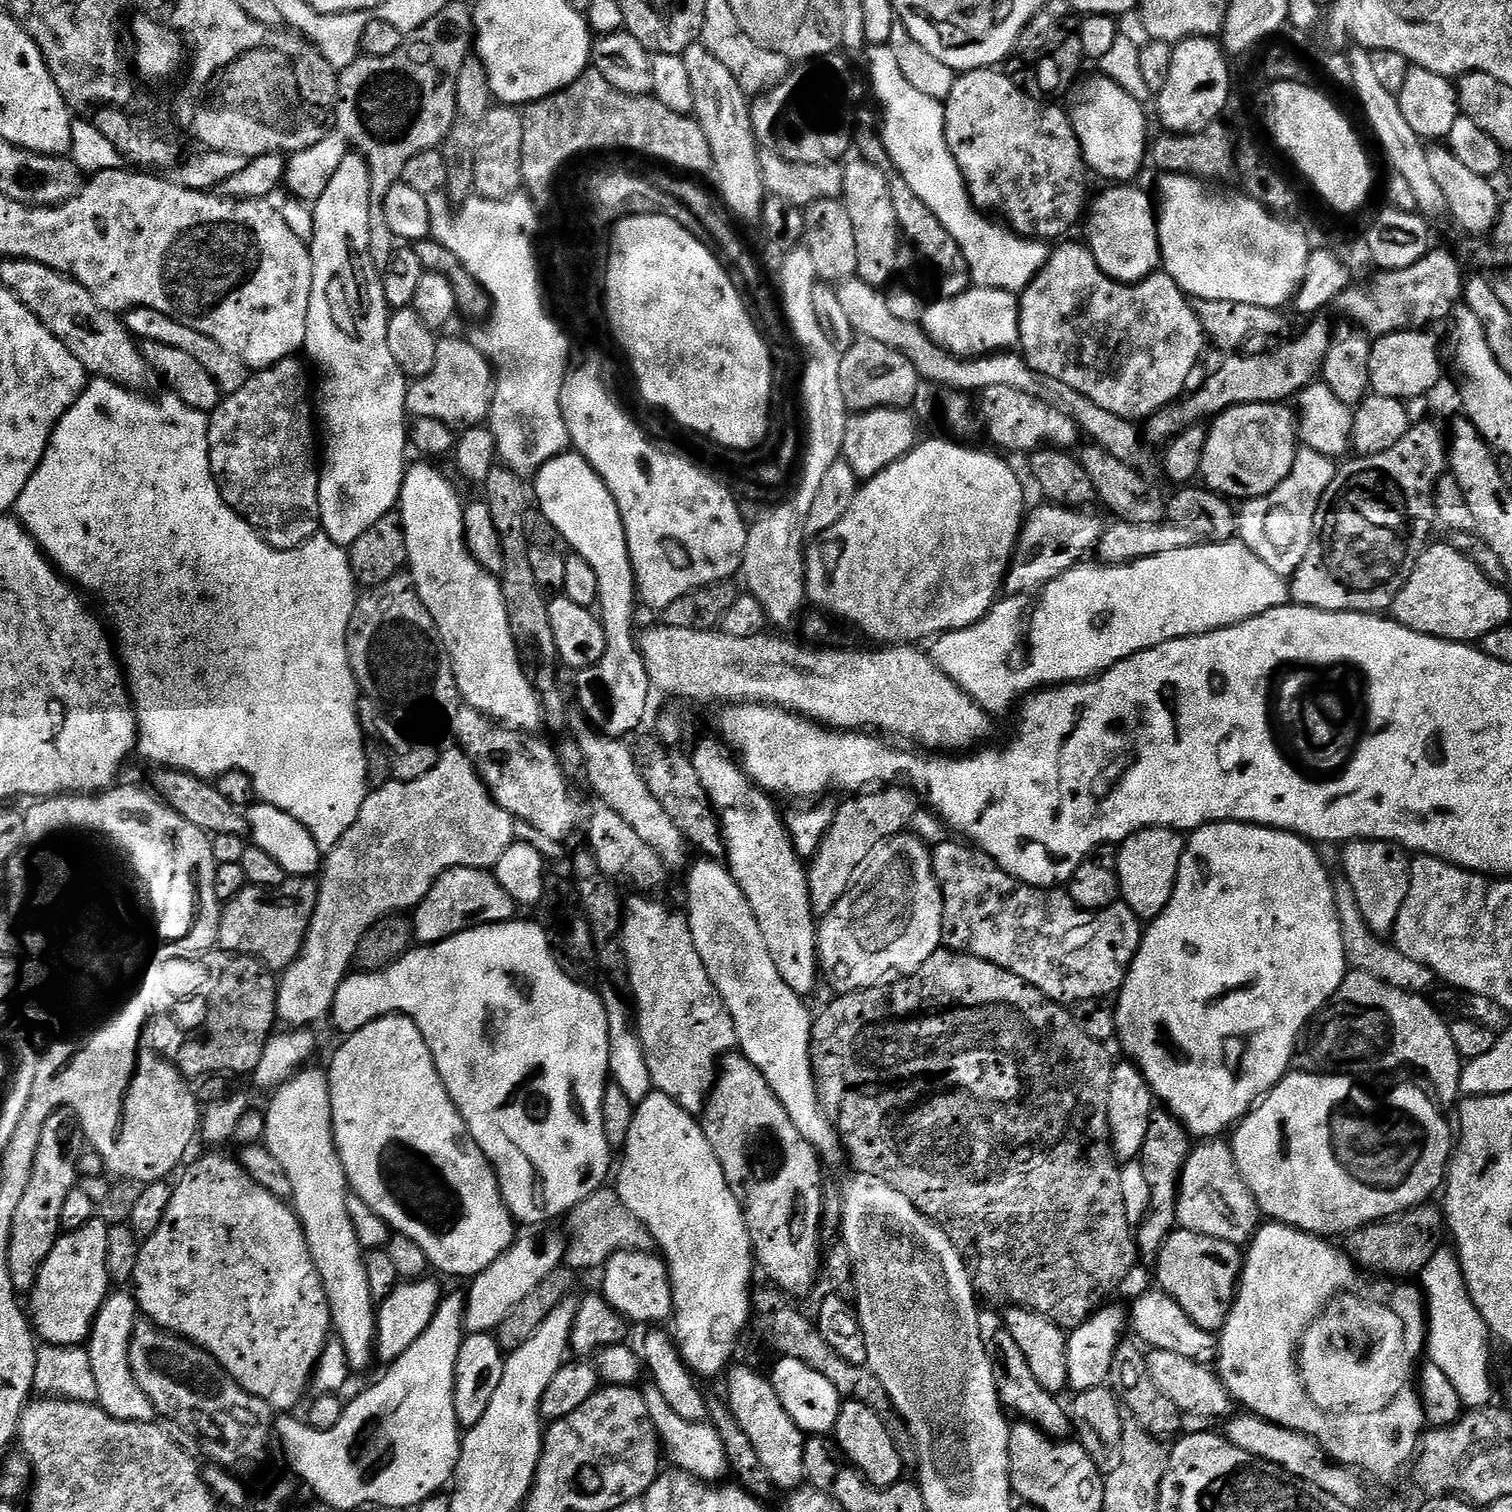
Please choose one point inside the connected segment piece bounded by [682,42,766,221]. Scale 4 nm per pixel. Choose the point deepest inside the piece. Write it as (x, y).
(719, 105)

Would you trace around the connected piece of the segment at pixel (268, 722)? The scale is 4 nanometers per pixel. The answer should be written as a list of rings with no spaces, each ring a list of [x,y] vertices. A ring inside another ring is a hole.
[[[93,379],[78,402],[74,402],[56,423],[38,470],[34,470],[30,482],[26,482],[26,490],[22,490],[18,498],[15,519],[36,539],[36,544],[61,576],[89,597],[97,596],[104,603],[110,624],[112,619],[114,644],[126,673],[132,706],[136,709],[138,752],[153,760],[153,765],[188,772],[206,781],[230,770],[250,774],[257,797],[265,804],[278,806],[278,810],[286,810],[290,818],[302,822],[321,853],[327,854],[338,838],[354,826],[354,818],[358,818],[362,802],[370,791],[364,749],[366,737],[358,711],[358,685],[348,661],[348,627],[356,609],[358,585],[345,545],[335,544],[323,534],[311,536],[301,548],[294,550],[278,550],[268,545],[263,536],[220,496],[208,449],[208,416],[186,406],[177,396],[165,394],[161,400],[151,400],[144,394],[113,380]]]

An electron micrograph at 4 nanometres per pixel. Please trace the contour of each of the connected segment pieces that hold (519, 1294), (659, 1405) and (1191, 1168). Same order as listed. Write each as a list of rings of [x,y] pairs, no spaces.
[[[544,1232],[541,1236],[524,1236],[512,1244],[493,1264],[471,1281],[472,1289],[467,1289],[464,1308],[464,1326],[469,1333],[492,1332],[506,1322],[514,1309],[519,1306],[544,1281],[546,1274],[564,1264],[566,1240],[556,1232]]]
[[[647,1383],[643,1387],[646,1406],[649,1407],[651,1421],[654,1422],[656,1432],[660,1436],[661,1445],[665,1457],[673,1467],[688,1472],[691,1476],[698,1477],[708,1483],[723,1481],[730,1472],[725,1446],[722,1443],[717,1430],[711,1423],[700,1421],[698,1423],[687,1422],[686,1419],[674,1413],[674,1409],[666,1404],[666,1398],[658,1386]]]
[[[1208,1138],[1197,1143],[1188,1155],[1180,1175],[1176,1223],[1194,1234],[1222,1238],[1237,1246],[1244,1246],[1255,1236],[1262,1224],[1262,1213],[1250,1186],[1240,1177],[1232,1145],[1224,1138]]]

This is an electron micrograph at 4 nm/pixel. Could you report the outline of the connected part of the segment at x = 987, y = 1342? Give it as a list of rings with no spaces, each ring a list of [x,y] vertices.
[[[999,1311],[980,1313],[980,1333],[982,1346],[986,1346],[986,1358],[990,1358],[990,1366],[994,1370],[994,1386],[998,1390],[1000,1403],[1009,1413],[1017,1412],[1021,1421],[1032,1424],[1034,1427],[1051,1436],[1053,1440],[1063,1440],[1073,1435],[1072,1417],[1069,1409],[1059,1404],[1057,1393],[1047,1392],[1034,1378],[1030,1370],[1030,1362],[1026,1362],[1026,1354],[1018,1342],[1014,1342],[1014,1334],[1004,1324],[1003,1315]]]

